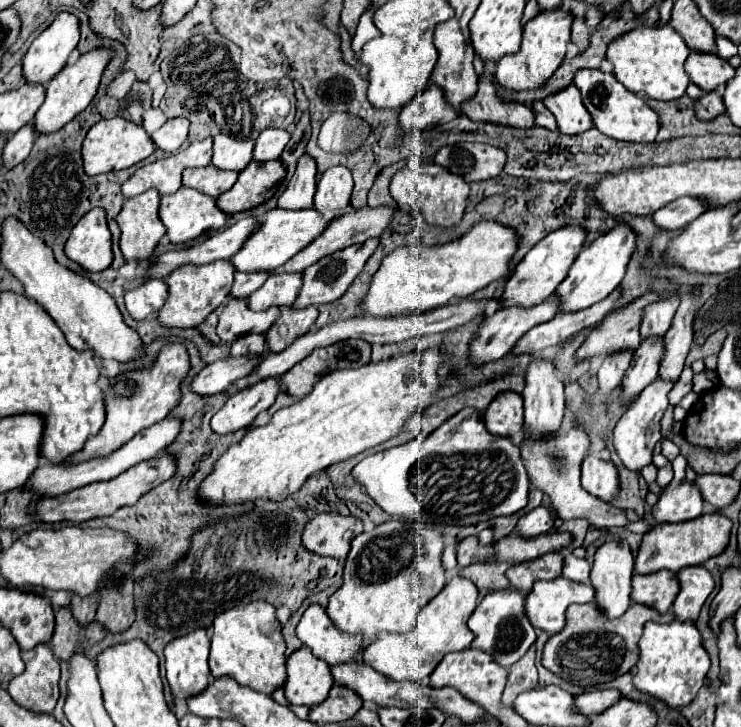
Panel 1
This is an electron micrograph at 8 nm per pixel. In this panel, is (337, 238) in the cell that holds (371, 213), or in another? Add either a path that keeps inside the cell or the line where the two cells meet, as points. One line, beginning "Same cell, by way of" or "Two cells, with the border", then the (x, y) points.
Same cell, by way of (351, 221)

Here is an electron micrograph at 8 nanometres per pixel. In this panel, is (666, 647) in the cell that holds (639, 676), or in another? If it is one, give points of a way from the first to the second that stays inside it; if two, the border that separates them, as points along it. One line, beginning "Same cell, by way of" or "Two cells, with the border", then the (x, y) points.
Same cell, by way of (643, 668)

